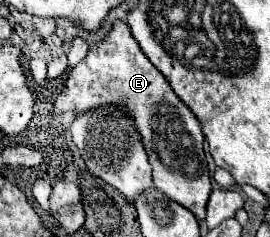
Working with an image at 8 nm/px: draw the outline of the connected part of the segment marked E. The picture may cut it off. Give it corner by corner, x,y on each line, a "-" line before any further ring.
115,20
109,34
91,46
83,62
67,72
59,94
49,94
35,108
37,126
47,134
49,144
73,144
73,120
87,116
89,108
117,104
131,118
149,162
157,162
157,170
169,174
173,198
187,198
187,208
199,218
205,218
205,204
211,194
207,160
203,152
203,130
195,114
175,96
165,76
149,62
125,22

